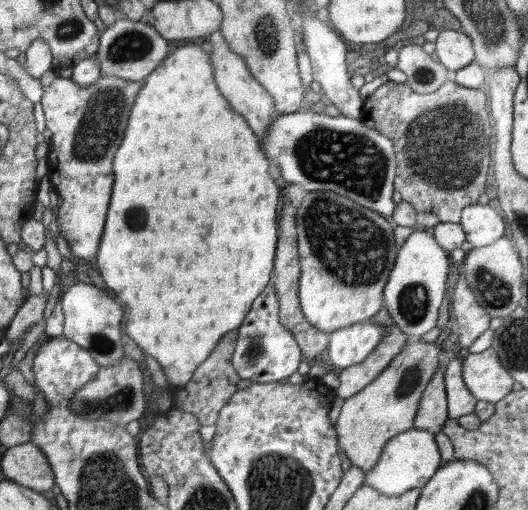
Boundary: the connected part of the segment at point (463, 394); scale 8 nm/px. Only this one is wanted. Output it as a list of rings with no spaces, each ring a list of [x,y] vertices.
[[[457,357],[449,361],[443,371],[449,419],[473,413],[478,400],[471,395],[463,382],[462,358]]]

